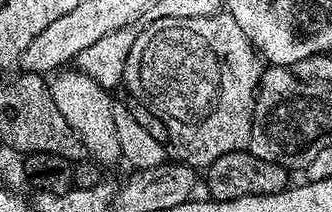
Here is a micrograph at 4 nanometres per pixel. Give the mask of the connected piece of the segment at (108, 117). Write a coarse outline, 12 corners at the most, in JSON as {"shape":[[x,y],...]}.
{"shape":[[60,71],[50,88],[85,154],[121,160],[113,94],[90,75]]}

